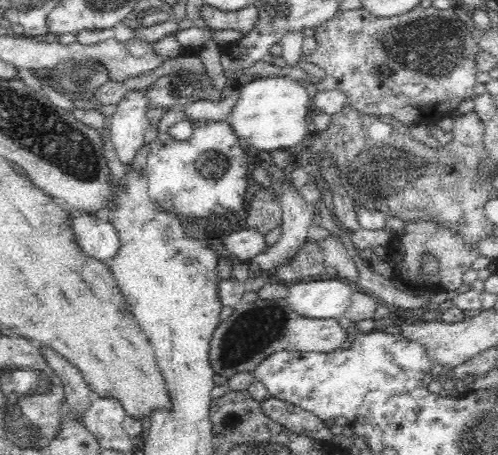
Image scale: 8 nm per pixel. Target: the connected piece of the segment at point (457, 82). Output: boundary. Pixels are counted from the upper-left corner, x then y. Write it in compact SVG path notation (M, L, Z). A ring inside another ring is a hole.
M418 5L411 11L390 18L378 18L362 7L356 10L340 10L334 14L334 18L326 20L322 24L315 25L313 29L315 30L313 36L317 47L311 54L304 53L301 58L303 58L304 62L316 64L316 66L319 66L326 72L326 78L324 80L315 81L315 90L340 89L341 92L346 92L350 98L349 104L346 106L350 106L362 114L379 117L393 116L399 121L402 121L406 126L411 126L412 124L428 125L430 123L436 123L444 116L450 116L456 112L463 101L469 98L473 99L476 96L473 88L477 84L476 74L478 74L475 67L475 56L479 51L477 37L471 28L470 22L462 13L452 8L438 9L433 6L424 8Z

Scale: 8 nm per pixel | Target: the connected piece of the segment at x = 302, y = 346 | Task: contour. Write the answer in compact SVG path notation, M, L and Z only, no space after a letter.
M284 299L263 300L256 302L241 301L239 306L215 329L210 340L209 360L216 375L227 379L238 372L250 372L256 369L268 356L278 351L298 351L331 354L330 352L341 348L346 339L351 339L348 332L340 326L336 319L306 319L298 315Z

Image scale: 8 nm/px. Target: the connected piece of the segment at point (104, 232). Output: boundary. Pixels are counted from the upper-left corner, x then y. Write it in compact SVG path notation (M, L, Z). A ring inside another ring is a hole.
M69 211L74 235L77 236L78 244L86 256L91 256L103 263L112 262L112 258L120 250L120 235L118 229L102 218L92 218L91 215L83 214L83 218Z

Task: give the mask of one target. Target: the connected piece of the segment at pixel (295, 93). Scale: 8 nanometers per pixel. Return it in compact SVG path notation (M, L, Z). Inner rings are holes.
M272 75L254 77L238 83L240 86L239 100L229 115L236 135L243 146L252 145L262 153L276 149L302 148L302 140L308 134L306 116L310 112L310 96L308 90L289 77Z

